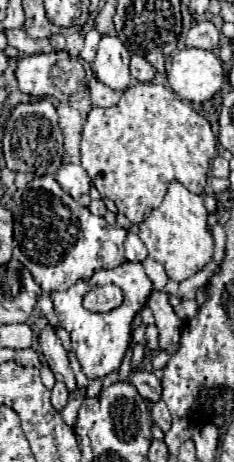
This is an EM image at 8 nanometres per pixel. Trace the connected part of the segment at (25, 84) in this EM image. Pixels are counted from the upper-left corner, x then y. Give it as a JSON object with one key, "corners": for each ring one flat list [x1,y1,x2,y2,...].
{"corners":[[56,51,22,57,16,69,20,91,32,97,56,97,60,101,72,101,74,97,60,93,60,89,56,89,56,85,50,79,50,69,56,61,58,61]]}

